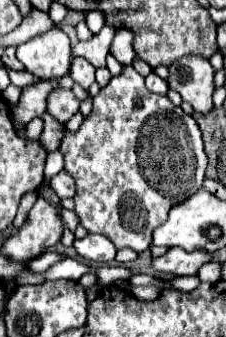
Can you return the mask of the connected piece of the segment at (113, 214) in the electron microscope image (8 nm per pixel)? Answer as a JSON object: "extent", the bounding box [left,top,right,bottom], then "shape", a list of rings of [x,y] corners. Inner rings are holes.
{"extent":[59,65,207,253],"shape":[[[123,65],[123,71],[101,89],[93,101],[93,111],[85,117],[79,131],[63,129],[59,151],[65,159],[65,171],[75,179],[73,201],[79,223],[89,233],[111,239],[117,249],[131,247],[137,253],[149,249],[151,233],[167,219],[169,209],[201,189],[207,167],[197,121],[183,113],[181,107],[175,107],[169,97],[151,93],[145,87],[145,79],[131,65]]]}

